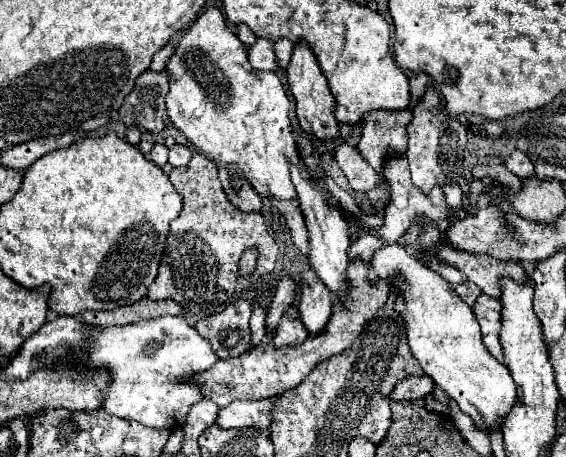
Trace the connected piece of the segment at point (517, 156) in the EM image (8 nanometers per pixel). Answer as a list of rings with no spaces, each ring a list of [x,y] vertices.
[[[514,151],[508,159],[506,159],[506,163],[504,163],[506,167],[508,167],[508,171],[510,173],[514,173],[514,175],[518,175],[520,179],[528,179],[528,177],[532,177],[534,175],[534,169],[532,169],[532,161],[526,157],[526,153],[522,153],[522,151]]]

